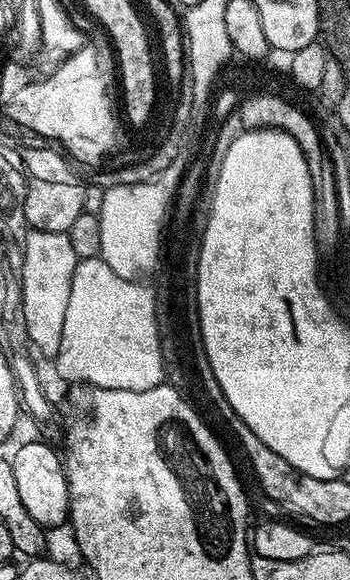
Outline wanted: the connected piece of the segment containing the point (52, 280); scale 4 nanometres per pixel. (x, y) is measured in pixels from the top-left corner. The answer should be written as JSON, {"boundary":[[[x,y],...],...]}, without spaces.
{"boundary":[[[28,229],[21,240],[21,303],[30,345],[40,354],[54,361],[62,339],[63,319],[70,299],[74,269],[78,256],[71,246],[67,232],[43,232]]]}

